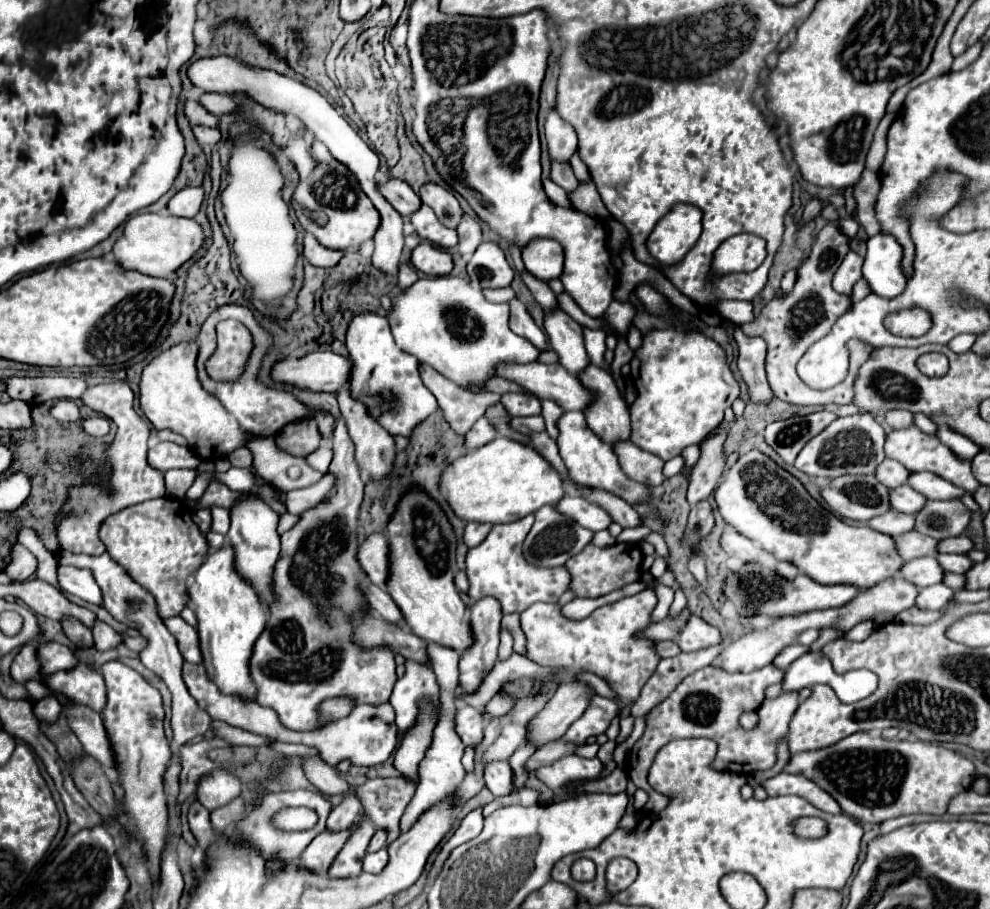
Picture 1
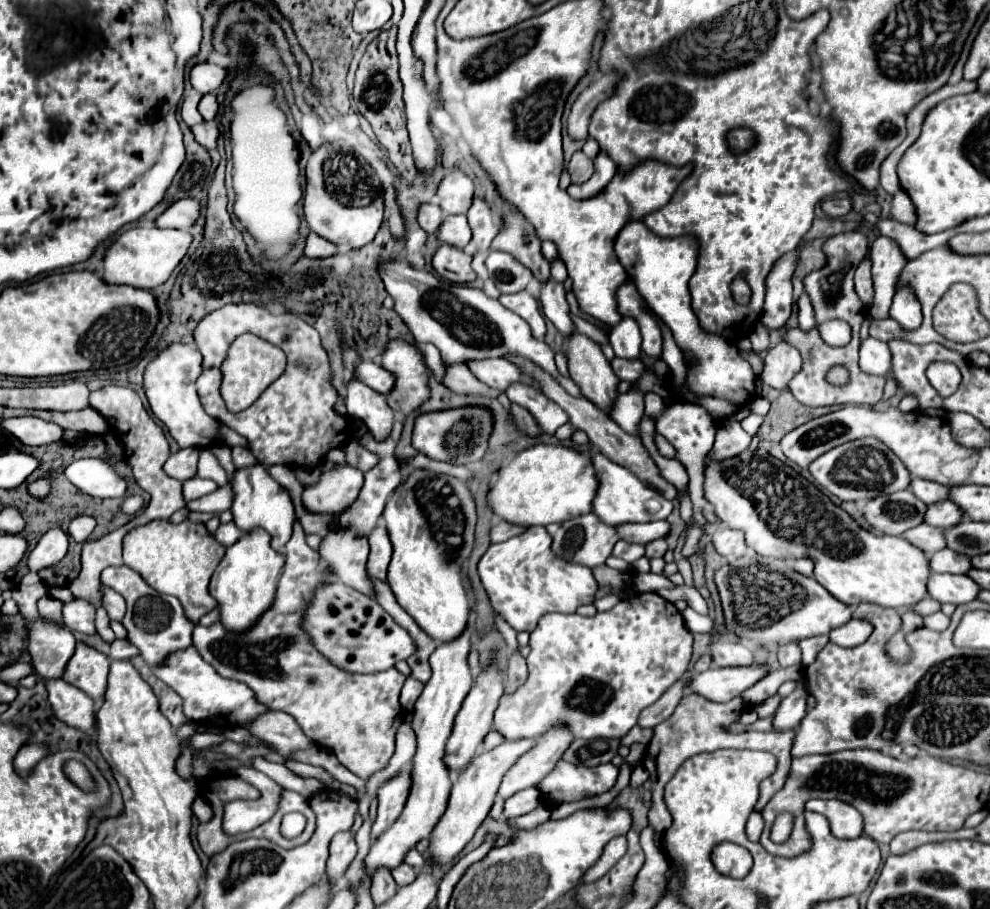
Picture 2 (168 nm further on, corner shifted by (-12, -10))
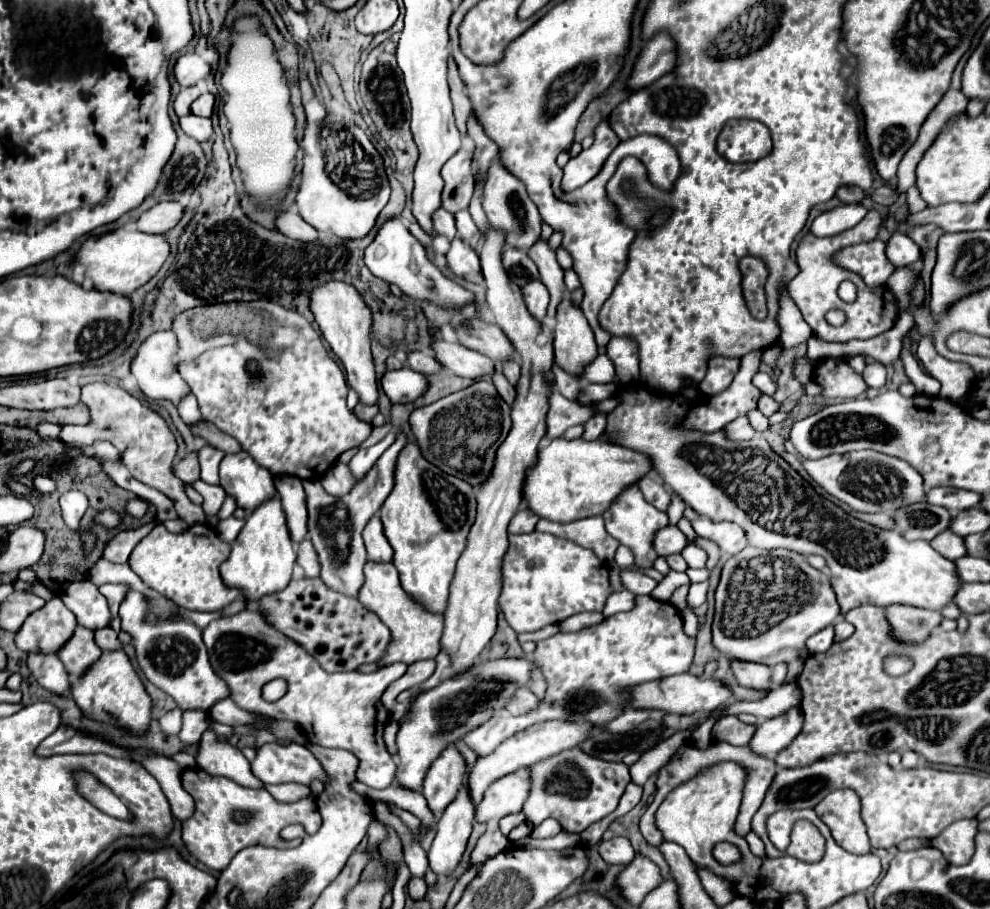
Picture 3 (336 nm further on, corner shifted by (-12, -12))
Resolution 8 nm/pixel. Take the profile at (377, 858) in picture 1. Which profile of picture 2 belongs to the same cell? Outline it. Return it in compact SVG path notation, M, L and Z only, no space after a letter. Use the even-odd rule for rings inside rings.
M402 864L402 866L398 866L396 870L392 870L392 876L394 876L394 880L396 880L398 886L406 886L406 884L414 882L414 878L416 878L418 874L416 874L416 870L414 870L412 866Z

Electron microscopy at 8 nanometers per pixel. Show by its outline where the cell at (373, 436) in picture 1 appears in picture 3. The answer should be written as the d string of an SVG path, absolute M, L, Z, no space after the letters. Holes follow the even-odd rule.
M330 282L314 290L310 308L332 352L344 364L348 386L356 390L360 404L366 406L378 404L378 384L376 384L376 374L374 374L374 364L370 354L370 310L362 302L362 296L358 296L358 292L350 288L350 284Z

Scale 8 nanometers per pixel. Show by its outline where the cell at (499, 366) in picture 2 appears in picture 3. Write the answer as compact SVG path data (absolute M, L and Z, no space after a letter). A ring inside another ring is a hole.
M434 340L432 350L434 350L434 356L438 358L438 362L456 376L480 380L482 376L494 374L494 362L490 358L486 358L480 352L470 350L458 342L452 344L452 342L444 342L444 340Z

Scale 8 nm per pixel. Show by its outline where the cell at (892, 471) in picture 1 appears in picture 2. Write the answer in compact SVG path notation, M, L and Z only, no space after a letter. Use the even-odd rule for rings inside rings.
M914 478L910 484L910 490L914 492L916 498L926 502L928 506L934 502L948 500L948 492L950 492L948 486L942 486L938 482L930 482L930 480L922 480L922 478Z

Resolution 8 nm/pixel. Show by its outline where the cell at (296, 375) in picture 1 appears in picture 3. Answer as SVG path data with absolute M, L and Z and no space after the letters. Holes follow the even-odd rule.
M402 368L402 370L386 370L382 380L382 390L386 392L386 396L390 398L390 402L412 402L418 396L424 394L424 390L428 388L426 376L420 372L414 372L410 368Z

